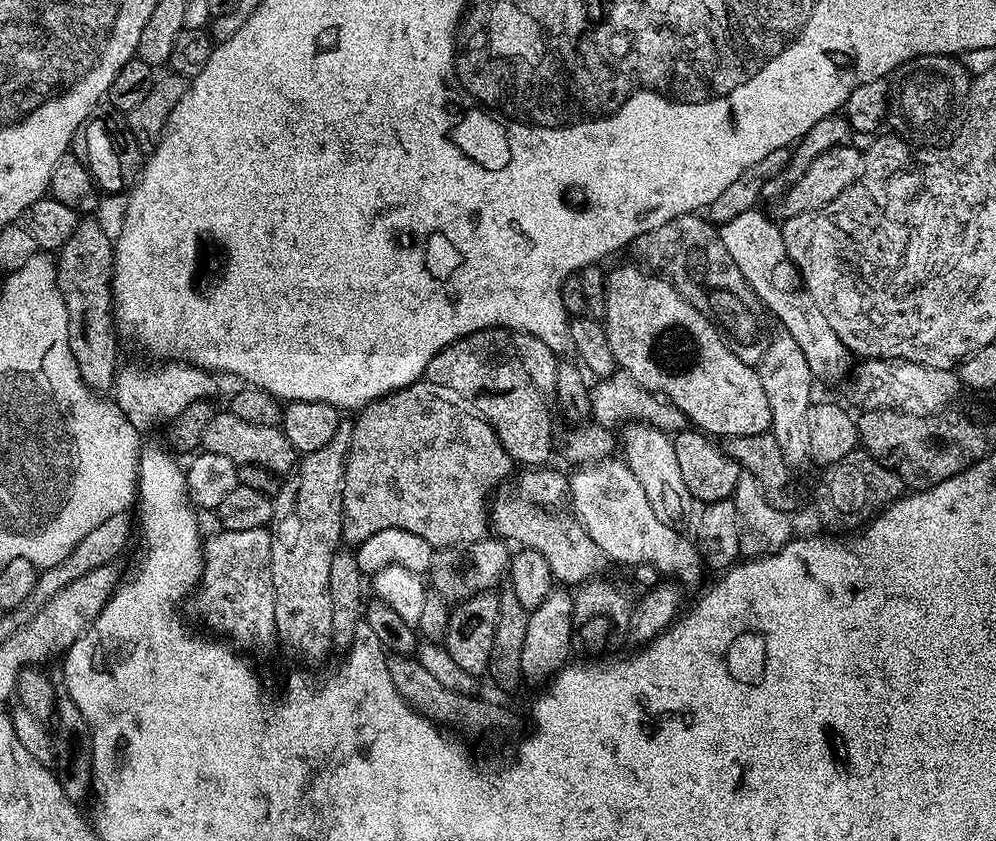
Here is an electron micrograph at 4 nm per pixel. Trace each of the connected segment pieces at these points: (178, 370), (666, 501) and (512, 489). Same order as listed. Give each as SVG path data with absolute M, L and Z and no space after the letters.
M164 362L159 366L161 368L152 368L149 372L143 372L140 368L121 367L116 374L114 403L122 410L122 414L126 414L128 421L141 430L147 430L155 416L162 416L168 422L184 413L194 402L202 402L203 400L228 402L231 401L234 394L238 394L246 387L240 376L226 374L225 372L209 372L187 362Z
M628 422L623 425L624 456L623 463L642 482L642 490L646 490L646 498L650 498L650 506L654 514L658 514L661 522L679 529L680 523L692 512L694 501L690 490L686 490L686 482L678 466L678 457L674 454L672 436L662 429L656 429L648 423Z
M536 466L531 470L524 470L519 474L503 481L496 489L490 500L490 524L493 529L505 541L513 542L525 548L538 550L542 558L546 558L546 563L550 565L553 581L562 583L564 586L579 586L585 580L595 577L606 565L604 551L600 549L590 538L590 534L580 525L576 518L576 513L572 511L570 504L570 480L567 475L555 472L552 466Z

